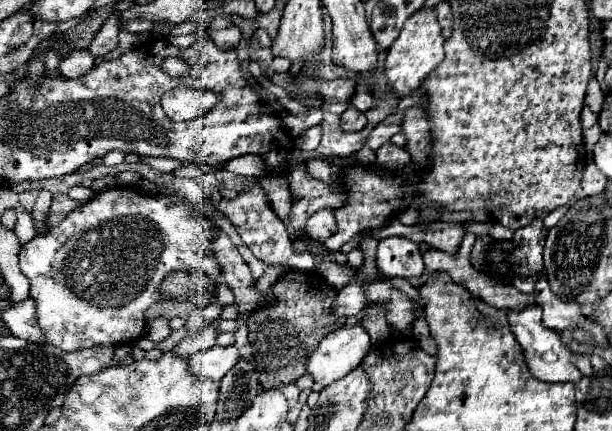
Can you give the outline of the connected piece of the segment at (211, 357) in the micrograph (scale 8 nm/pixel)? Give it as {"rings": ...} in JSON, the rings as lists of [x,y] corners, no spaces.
{"rings":[[[213,345],[191,357],[189,371],[197,377],[205,377],[219,383],[221,377],[237,363],[237,357],[239,357],[239,351],[233,345],[229,347]]]}

